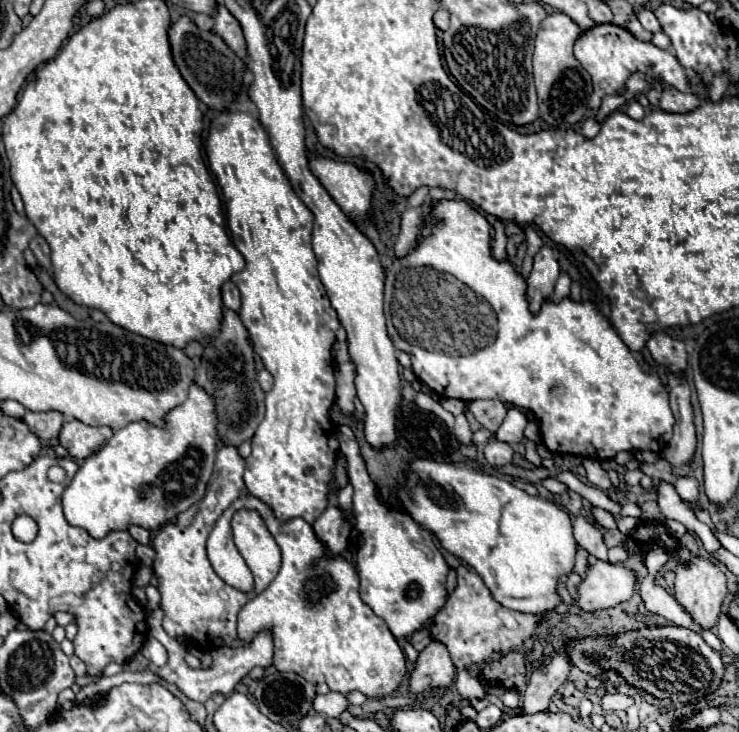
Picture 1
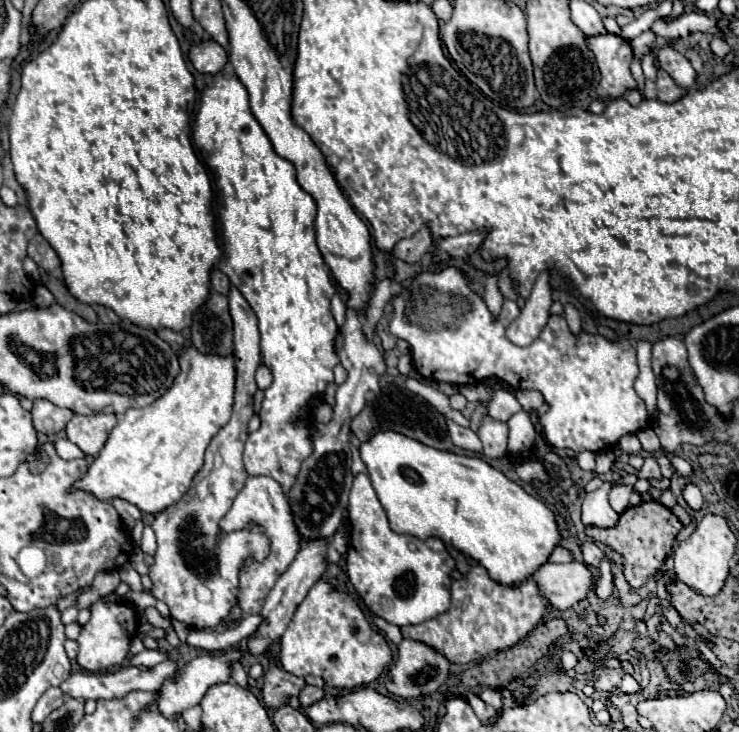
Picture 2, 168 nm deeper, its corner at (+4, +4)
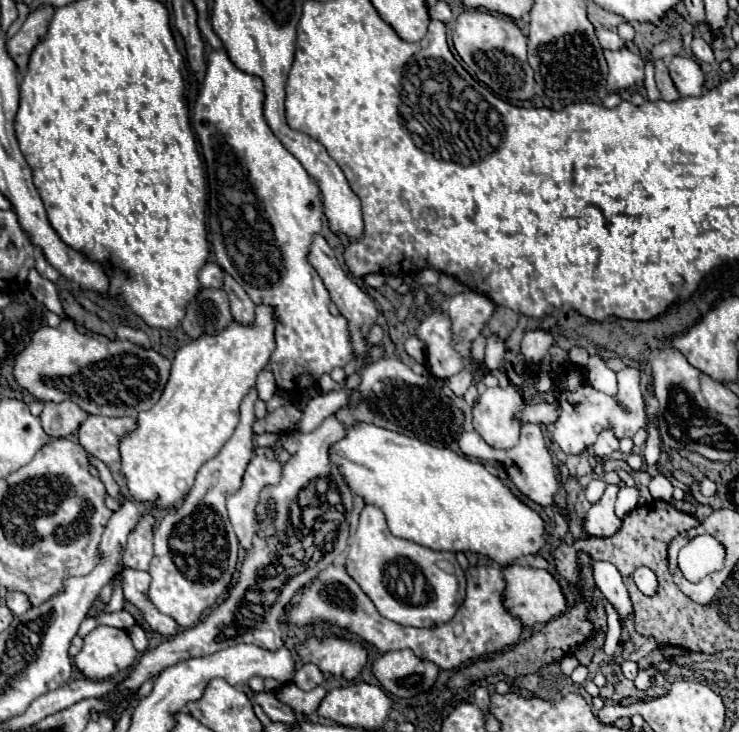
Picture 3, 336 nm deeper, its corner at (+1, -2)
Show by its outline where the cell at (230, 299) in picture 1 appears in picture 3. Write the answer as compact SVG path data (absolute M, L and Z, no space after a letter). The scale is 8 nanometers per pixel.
M208 261L202 271L198 273L198 279L200 279L200 285L202 287L208 287L208 289L220 289L224 285L224 271L214 263L214 261Z

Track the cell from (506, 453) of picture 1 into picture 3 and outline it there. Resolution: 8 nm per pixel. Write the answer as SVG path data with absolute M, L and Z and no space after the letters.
M514 387L486 389L472 411L474 429L494 449L514 447L520 435L520 423L514 419L514 413L522 403L522 395Z

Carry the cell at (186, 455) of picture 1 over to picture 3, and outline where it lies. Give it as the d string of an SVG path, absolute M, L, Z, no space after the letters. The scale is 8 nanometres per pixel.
M258 305L256 307L256 321L254 321L254 325L240 325L240 323L232 321L232 325L226 331L222 331L222 333L218 333L214 337L212 335L202 335L200 339L196 339L196 341L192 341L192 343L188 343L188 345L184 345L182 349L176 351L176 357L172 361L170 379L166 383L166 389L164 389L160 401L150 411L140 413L138 415L138 427L120 439L120 477L124 479L128 493L130 493L130 497L136 503L152 503L152 505L156 505L160 509L168 509L168 507L174 507L178 501L182 501L188 495L188 491L194 485L194 475L198 473L198 469L208 459L212 459L222 449L222 445L228 441L228 437L234 433L234 429L238 425L238 407L240 407L240 401L254 387L256 377L268 365L268 359L270 359L270 353L272 351L274 351L274 311L272 311L272 307L266 307L266 305Z

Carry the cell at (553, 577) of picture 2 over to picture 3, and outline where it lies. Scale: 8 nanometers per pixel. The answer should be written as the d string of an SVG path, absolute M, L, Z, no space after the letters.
M510 565L502 569L504 579L506 579L506 589L504 589L504 605L506 609L520 617L520 621L526 627L532 625L544 625L556 615L562 615L566 611L566 597L560 587L560 583L546 571L546 569L534 569L534 567L522 567L522 565Z

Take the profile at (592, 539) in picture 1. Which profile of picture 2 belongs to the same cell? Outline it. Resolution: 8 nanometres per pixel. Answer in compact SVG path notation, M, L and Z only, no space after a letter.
M585 541L581 549L583 549L583 559L585 559L585 563L587 563L589 567L599 567L599 563L601 563L601 559L603 559L603 551L597 547L597 543L595 543L595 541Z

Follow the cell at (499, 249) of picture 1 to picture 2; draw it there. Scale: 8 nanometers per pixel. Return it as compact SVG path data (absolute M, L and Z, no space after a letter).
M489 275L487 281L485 281L485 295L483 295L483 299L485 299L487 309L491 311L493 319L497 319L499 311L501 311L501 305L503 305L503 295L497 289L497 277L495 275Z

